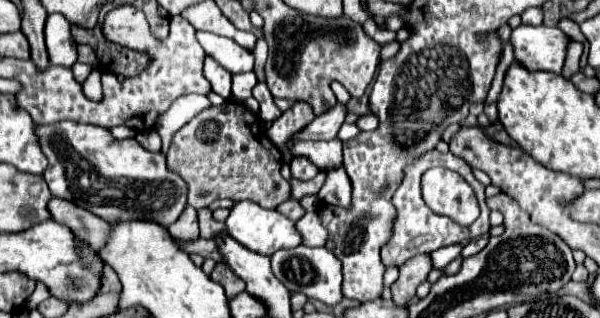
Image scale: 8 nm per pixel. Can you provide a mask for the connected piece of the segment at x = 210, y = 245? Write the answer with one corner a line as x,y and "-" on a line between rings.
196,239
196,241
190,241
190,243
180,243
182,245
182,249
186,251
186,253
198,253
198,255
202,255
204,259
206,257
212,257
214,261
224,261
224,259
220,259
220,251
216,251
216,243
214,241
208,241
208,239

